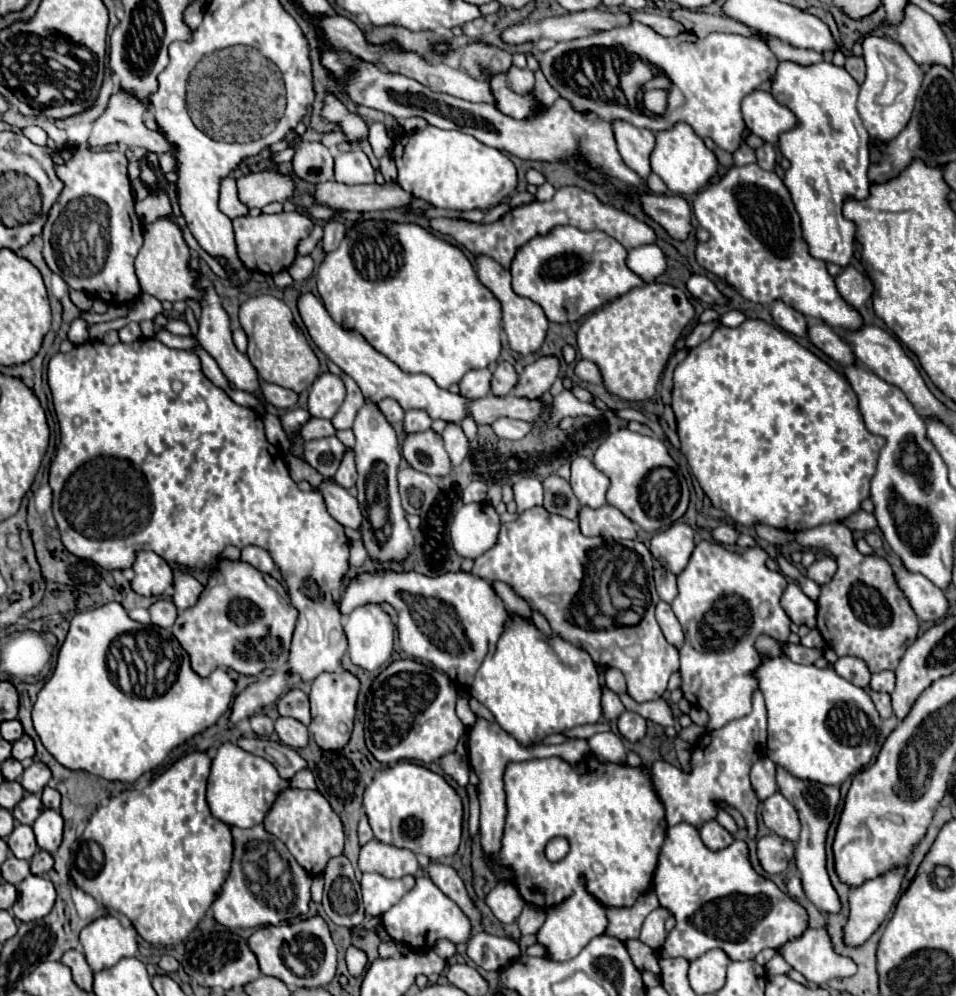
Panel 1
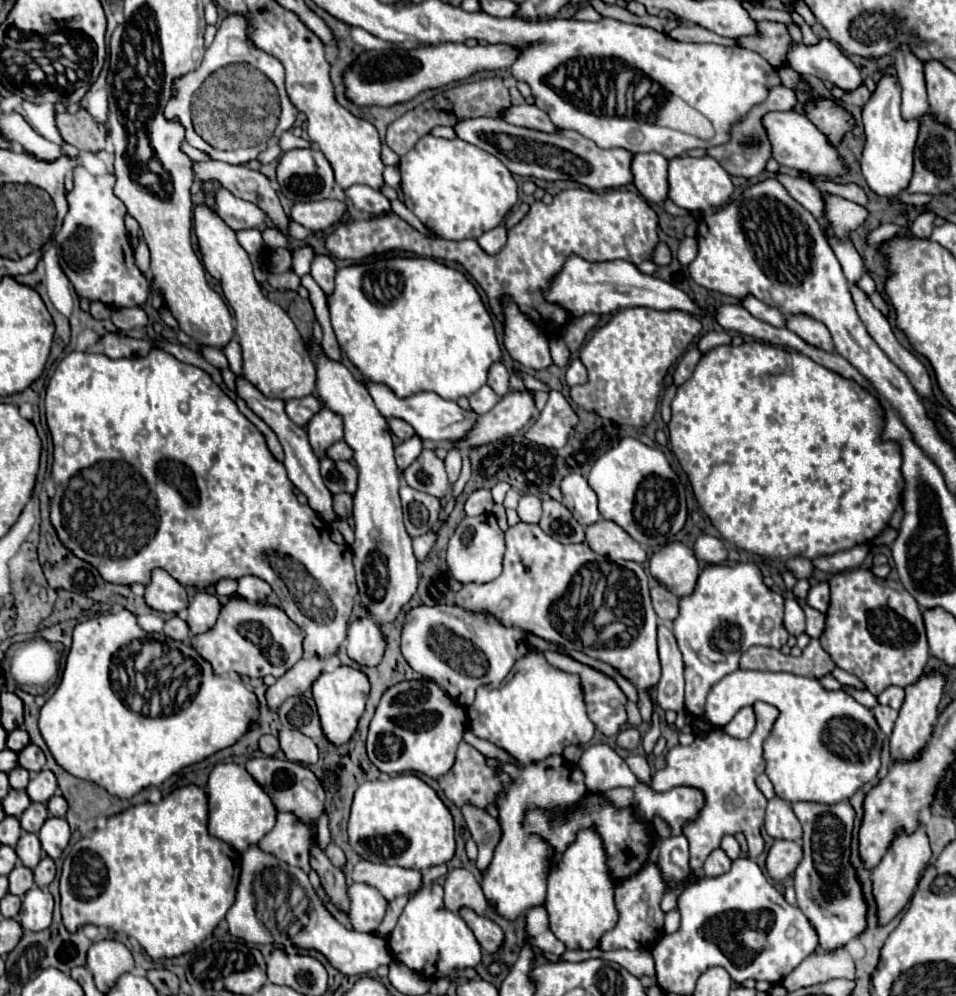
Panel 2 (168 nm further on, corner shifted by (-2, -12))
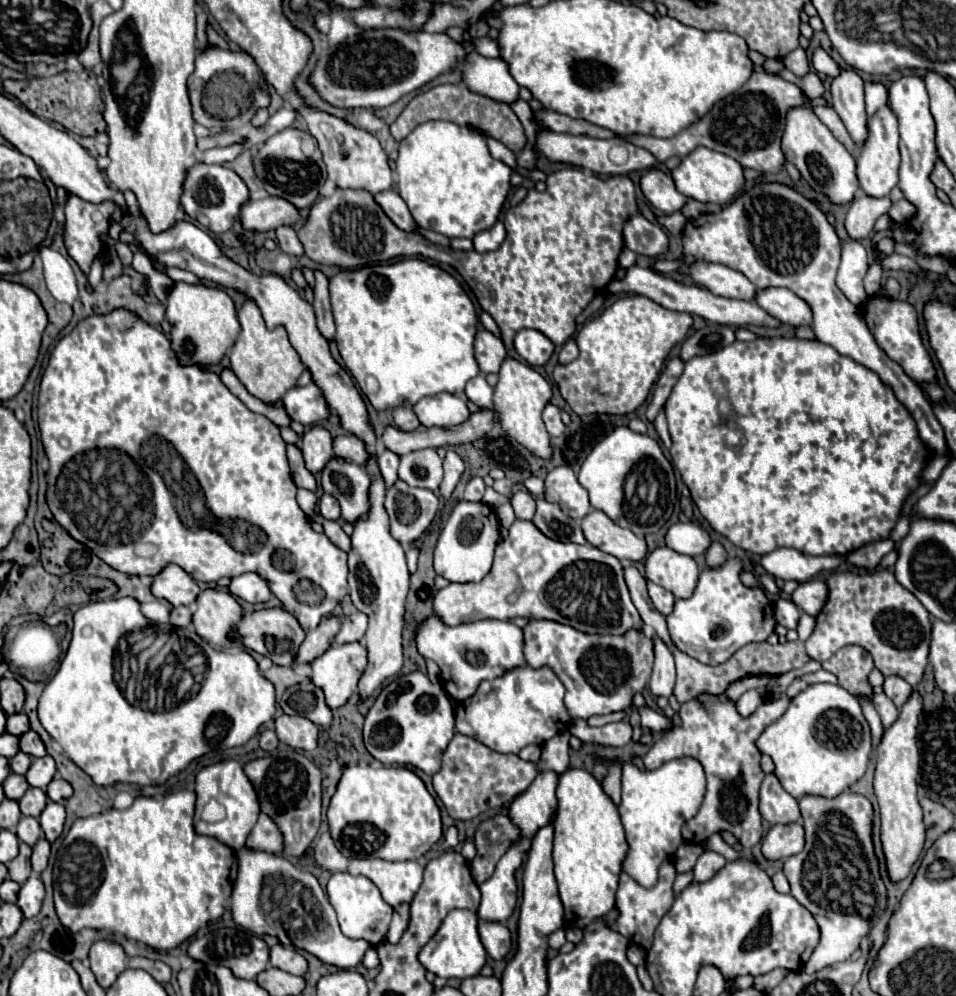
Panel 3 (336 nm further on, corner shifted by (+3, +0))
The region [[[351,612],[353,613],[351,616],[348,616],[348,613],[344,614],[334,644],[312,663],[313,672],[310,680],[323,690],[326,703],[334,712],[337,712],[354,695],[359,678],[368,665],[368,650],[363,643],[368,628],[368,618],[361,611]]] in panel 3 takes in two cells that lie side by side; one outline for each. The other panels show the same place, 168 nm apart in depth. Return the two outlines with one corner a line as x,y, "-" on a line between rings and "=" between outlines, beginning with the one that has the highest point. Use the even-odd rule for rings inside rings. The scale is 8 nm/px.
356,610
351,612
353,613
351,616
348,616
348,613
345,613
343,616
341,629
334,639
334,644
336,645
364,641
368,628
367,615
=
363,642
332,644
313,660
310,680
323,690
329,708
337,712
354,695
367,665
368,650

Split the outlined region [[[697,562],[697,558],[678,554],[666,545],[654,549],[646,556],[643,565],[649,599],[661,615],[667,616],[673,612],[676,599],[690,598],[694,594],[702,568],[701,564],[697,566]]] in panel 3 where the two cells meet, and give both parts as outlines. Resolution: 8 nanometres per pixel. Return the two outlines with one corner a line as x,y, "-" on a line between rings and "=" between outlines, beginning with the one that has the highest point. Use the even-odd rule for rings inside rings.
663,545
644,559
644,575
646,581
665,588
676,599
686,599
694,594
698,583
702,566
697,566
697,562
697,558
678,554
=
646,581
648,595
651,602
657,611
660,612
661,615
667,616
673,612
674,604
676,601
675,596
665,590
665,588
661,588
661,586
657,586
657,584

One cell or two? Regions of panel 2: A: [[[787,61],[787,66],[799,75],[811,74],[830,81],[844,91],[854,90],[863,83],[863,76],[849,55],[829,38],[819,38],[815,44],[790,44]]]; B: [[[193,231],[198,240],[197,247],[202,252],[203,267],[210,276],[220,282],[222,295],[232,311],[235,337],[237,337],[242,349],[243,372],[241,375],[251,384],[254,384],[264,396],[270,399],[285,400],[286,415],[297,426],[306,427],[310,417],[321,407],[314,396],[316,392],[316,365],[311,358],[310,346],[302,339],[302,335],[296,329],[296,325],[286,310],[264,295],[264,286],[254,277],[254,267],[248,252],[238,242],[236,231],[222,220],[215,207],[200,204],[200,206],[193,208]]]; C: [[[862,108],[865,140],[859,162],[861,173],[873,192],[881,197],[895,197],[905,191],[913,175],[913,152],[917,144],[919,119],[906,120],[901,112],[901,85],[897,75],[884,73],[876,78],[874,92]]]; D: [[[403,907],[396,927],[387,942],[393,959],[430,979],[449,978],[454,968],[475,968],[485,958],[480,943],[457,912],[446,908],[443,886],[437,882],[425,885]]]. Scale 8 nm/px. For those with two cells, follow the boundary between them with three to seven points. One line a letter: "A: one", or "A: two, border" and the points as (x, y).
A: one
B: two, border (313, 394), (299, 397), (285, 401)
C: one
D: one

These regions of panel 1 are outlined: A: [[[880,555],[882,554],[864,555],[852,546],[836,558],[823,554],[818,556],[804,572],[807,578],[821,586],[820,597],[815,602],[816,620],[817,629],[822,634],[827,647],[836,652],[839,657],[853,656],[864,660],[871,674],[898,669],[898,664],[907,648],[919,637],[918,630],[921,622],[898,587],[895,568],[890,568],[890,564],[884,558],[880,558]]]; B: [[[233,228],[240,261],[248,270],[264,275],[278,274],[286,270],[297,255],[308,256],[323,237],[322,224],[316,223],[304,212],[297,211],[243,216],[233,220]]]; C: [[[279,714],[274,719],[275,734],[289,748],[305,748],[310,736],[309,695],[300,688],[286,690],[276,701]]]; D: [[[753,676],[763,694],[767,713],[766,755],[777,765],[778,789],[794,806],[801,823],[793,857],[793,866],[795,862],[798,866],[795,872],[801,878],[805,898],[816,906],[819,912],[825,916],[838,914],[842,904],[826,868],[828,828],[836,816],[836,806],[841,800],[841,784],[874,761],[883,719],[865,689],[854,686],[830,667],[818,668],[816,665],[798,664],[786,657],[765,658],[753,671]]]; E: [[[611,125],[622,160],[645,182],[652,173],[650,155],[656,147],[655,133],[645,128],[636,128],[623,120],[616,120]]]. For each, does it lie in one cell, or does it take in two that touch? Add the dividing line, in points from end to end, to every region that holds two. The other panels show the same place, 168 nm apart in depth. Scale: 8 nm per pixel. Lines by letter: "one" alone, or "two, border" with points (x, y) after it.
A: two, border (835, 558), (836, 569), (834, 574), (821, 586)
B: two, border (316, 223), (295, 246), (297, 254)
C: two, border (277, 716), (294, 717), (307, 726)
D: two, border (777, 766), (783, 767), (800, 779), (809, 779), (839, 787)
E: one

